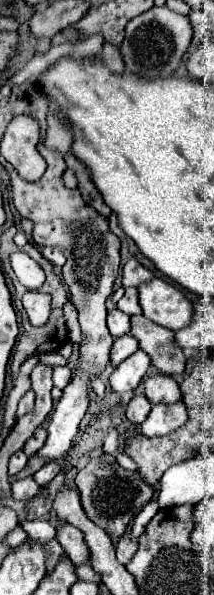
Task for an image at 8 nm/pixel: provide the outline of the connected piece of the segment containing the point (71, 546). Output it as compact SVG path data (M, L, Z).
M62 523L56 529L56 539L64 547L66 555L70 557L70 561L74 565L86 565L90 561L90 551L86 549L86 541L84 541L80 529L76 529L68 523Z

